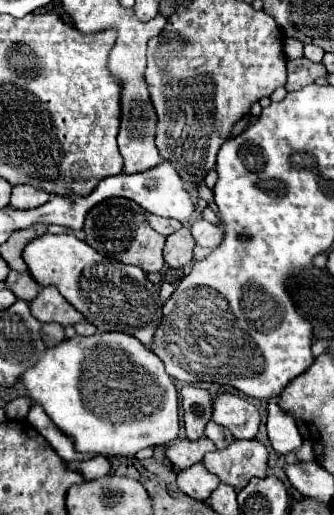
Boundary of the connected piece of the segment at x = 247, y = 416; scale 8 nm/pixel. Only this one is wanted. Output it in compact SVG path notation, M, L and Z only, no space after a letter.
M220 393L214 399L212 419L226 427L236 439L254 439L260 425L258 409L236 393Z

